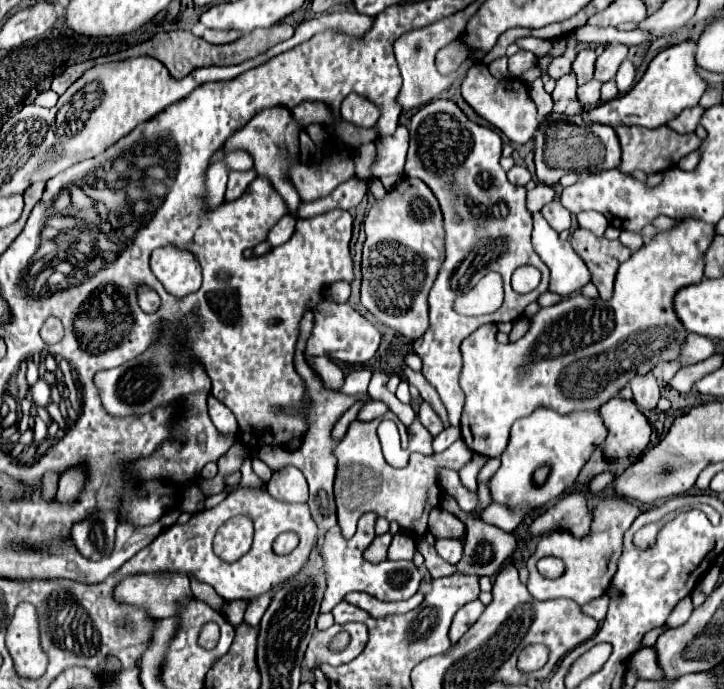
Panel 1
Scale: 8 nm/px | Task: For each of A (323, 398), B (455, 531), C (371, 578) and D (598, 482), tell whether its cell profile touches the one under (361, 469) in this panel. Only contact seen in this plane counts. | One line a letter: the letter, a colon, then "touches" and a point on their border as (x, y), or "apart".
A: touches (334, 482)
B: touches (428, 516)
C: touches (356, 526)
D: apart

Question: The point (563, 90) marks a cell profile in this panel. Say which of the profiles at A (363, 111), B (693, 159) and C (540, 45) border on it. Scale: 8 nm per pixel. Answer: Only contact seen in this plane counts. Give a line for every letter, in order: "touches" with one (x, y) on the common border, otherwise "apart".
A: apart
B: apart
C: apart

